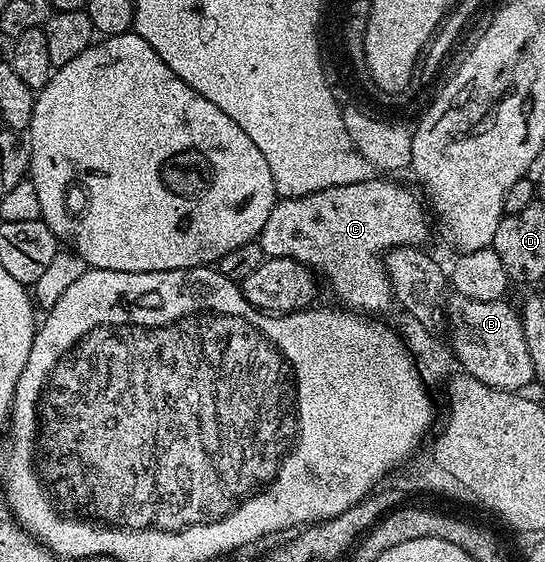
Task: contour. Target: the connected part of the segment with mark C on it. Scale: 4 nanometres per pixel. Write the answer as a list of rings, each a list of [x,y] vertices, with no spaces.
[[[370,178],[347,186],[331,186],[306,196],[278,199],[271,214],[267,214],[259,237],[266,257],[289,256],[312,268],[318,277],[333,276],[336,303],[358,314],[385,312],[395,303],[385,273],[385,253],[390,248],[424,245],[429,228],[431,232],[426,209],[416,191],[408,192],[393,178],[377,179],[381,180]]]

